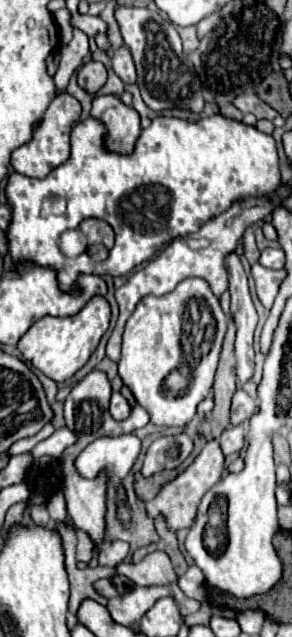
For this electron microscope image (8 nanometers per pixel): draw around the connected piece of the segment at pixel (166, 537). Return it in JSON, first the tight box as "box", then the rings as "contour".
{"box":[133,517,187,573],"contour":[[[157,517],[157,519],[155,519],[155,527],[157,527],[157,533],[159,533],[159,537],[161,537],[159,543],[153,543],[153,545],[147,545],[147,547],[143,547],[143,549],[137,549],[137,551],[133,553],[133,561],[137,563],[137,561],[141,561],[147,553],[161,549],[161,551],[169,553],[169,557],[171,557],[171,561],[173,561],[173,567],[177,567],[177,573],[185,573],[187,563],[185,563],[185,559],[183,559],[183,555],[181,555],[181,551],[179,551],[179,547],[177,547],[177,537],[175,537],[175,533],[169,531],[169,527],[165,525],[165,519],[163,519],[163,517]]]}

